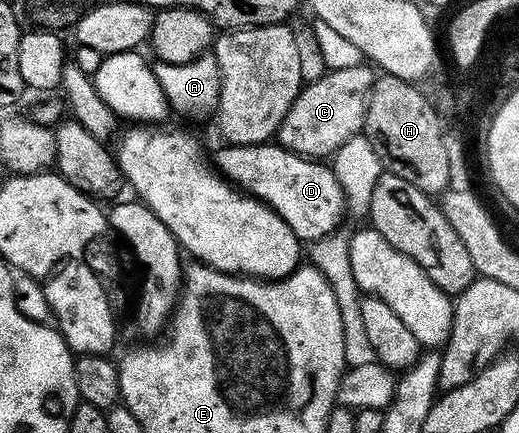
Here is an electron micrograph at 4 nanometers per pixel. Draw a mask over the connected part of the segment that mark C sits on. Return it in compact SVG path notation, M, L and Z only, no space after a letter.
M360 65L349 69L328 70L319 79L308 82L281 121L277 132L279 146L316 161L334 156L341 145L345 145L345 141L362 132L367 96L371 94L371 85L376 78L376 72L370 66Z

